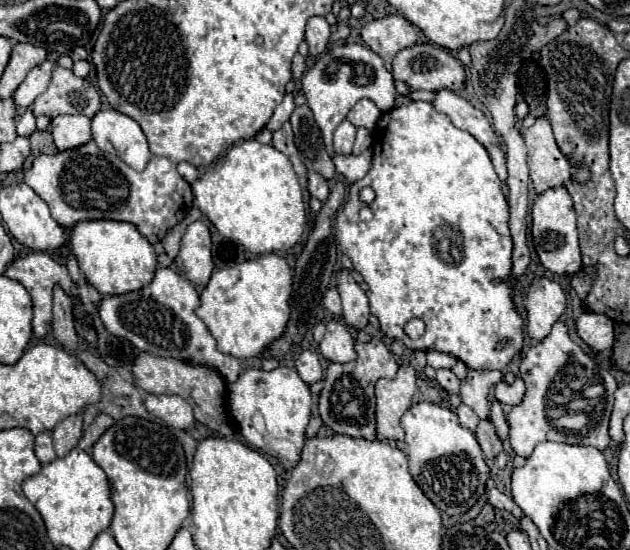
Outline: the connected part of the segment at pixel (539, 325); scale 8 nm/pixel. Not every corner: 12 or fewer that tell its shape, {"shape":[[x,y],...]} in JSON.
{"shape":[[535,279],[525,297],[527,333],[545,339],[567,307],[563,289]]}

